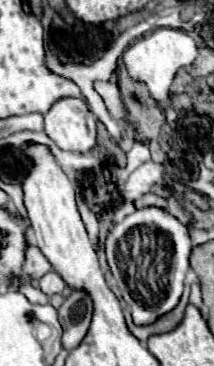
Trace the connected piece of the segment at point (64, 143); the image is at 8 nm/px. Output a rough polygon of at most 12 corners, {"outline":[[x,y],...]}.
{"outline":[[59,99],[45,133],[63,151],[97,145],[97,121],[83,99]]}

